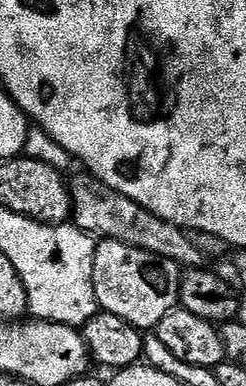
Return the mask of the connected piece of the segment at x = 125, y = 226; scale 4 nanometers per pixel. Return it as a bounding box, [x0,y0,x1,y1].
[71,176,206,271]

